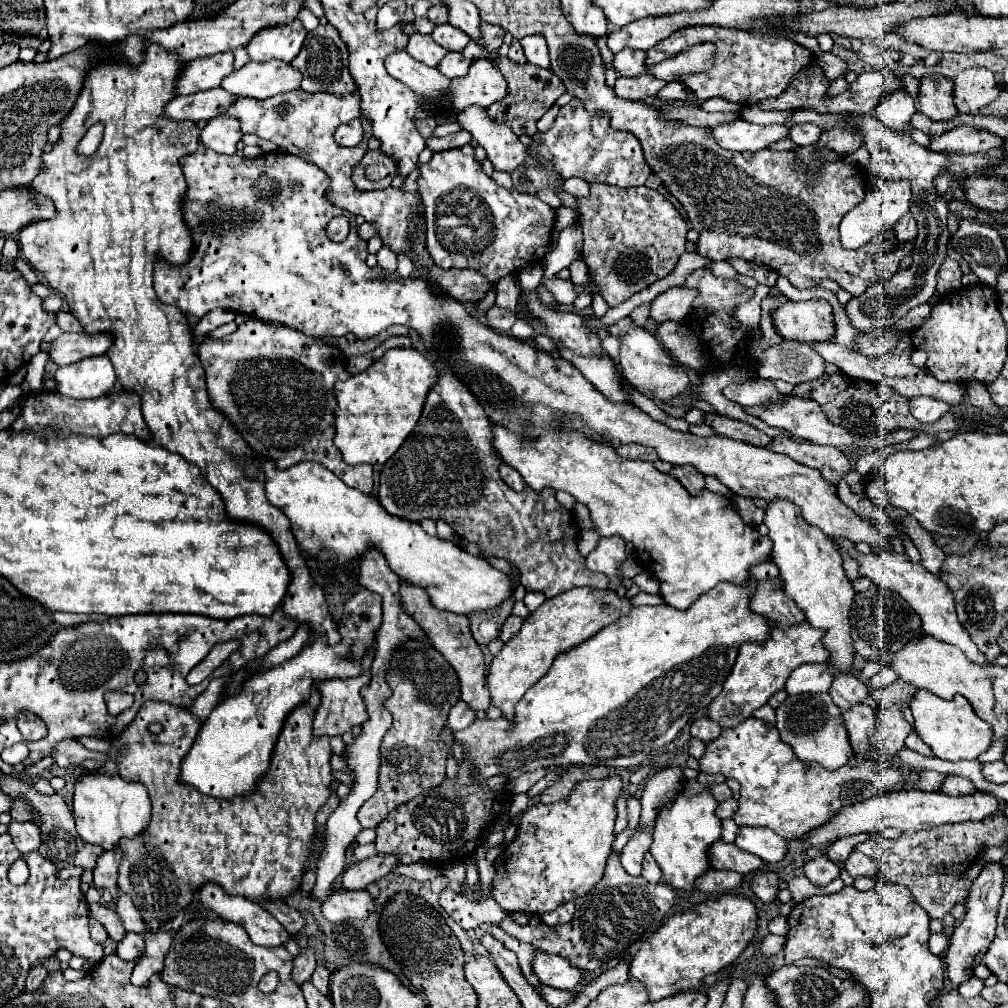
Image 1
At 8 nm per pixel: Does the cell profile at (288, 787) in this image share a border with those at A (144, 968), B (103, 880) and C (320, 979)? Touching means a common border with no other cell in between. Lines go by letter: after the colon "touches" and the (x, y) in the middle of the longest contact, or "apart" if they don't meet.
A: touches (153, 929)
B: touches (118, 865)
C: apart

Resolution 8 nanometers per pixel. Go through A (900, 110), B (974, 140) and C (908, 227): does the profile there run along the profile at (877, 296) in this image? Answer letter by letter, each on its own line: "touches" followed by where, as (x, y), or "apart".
A: touches (886, 126)
B: touches (933, 151)
C: touches (916, 223)

